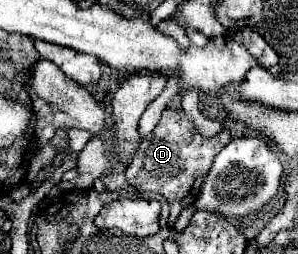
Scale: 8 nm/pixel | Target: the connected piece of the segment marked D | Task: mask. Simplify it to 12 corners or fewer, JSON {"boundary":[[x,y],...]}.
{"boundary":[[165,109],[125,177],[169,203],[169,225],[195,203],[215,155],[183,109]]}

